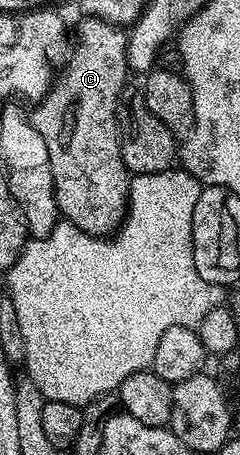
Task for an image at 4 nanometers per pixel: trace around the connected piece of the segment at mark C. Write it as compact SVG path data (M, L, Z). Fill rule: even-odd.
M99 18L81 21L74 51L46 97L33 107L32 121L48 144L59 215L84 232L109 236L125 222L130 201L132 175L122 159L118 124L120 99L128 86L128 34L123 27Z

